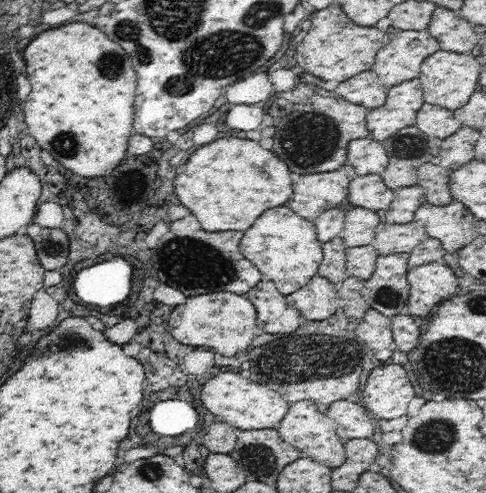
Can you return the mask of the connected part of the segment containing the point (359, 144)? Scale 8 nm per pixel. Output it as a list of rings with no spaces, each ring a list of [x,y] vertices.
[[[366,137],[349,142],[346,164],[352,165],[360,176],[381,175],[388,163],[389,157],[381,141]]]

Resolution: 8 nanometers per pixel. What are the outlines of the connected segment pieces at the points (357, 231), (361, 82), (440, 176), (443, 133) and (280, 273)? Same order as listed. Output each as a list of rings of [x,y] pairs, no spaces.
[[[354,207],[345,213],[345,225],[340,237],[347,248],[371,245],[378,224],[380,219],[375,210]]]
[[[359,72],[339,83],[332,96],[369,110],[386,102],[387,89],[383,85],[380,86],[380,78],[374,72]]]
[[[438,161],[420,165],[417,184],[425,190],[428,203],[446,206],[454,202],[449,189],[451,171],[442,167]]]
[[[425,102],[417,112],[415,126],[427,136],[445,139],[463,125],[454,118],[451,110]]]
[[[285,204],[266,210],[250,230],[245,230],[239,247],[243,256],[262,273],[266,281],[272,281],[284,296],[302,288],[314,275],[317,274],[323,260],[323,248],[317,237],[317,228],[313,221],[302,218]]]

